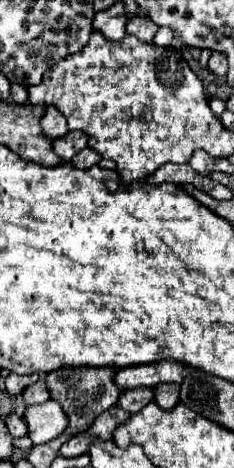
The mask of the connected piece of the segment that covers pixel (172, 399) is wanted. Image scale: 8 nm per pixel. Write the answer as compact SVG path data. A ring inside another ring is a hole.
M155 386L155 402L163 410L171 410L179 404L179 386Z

